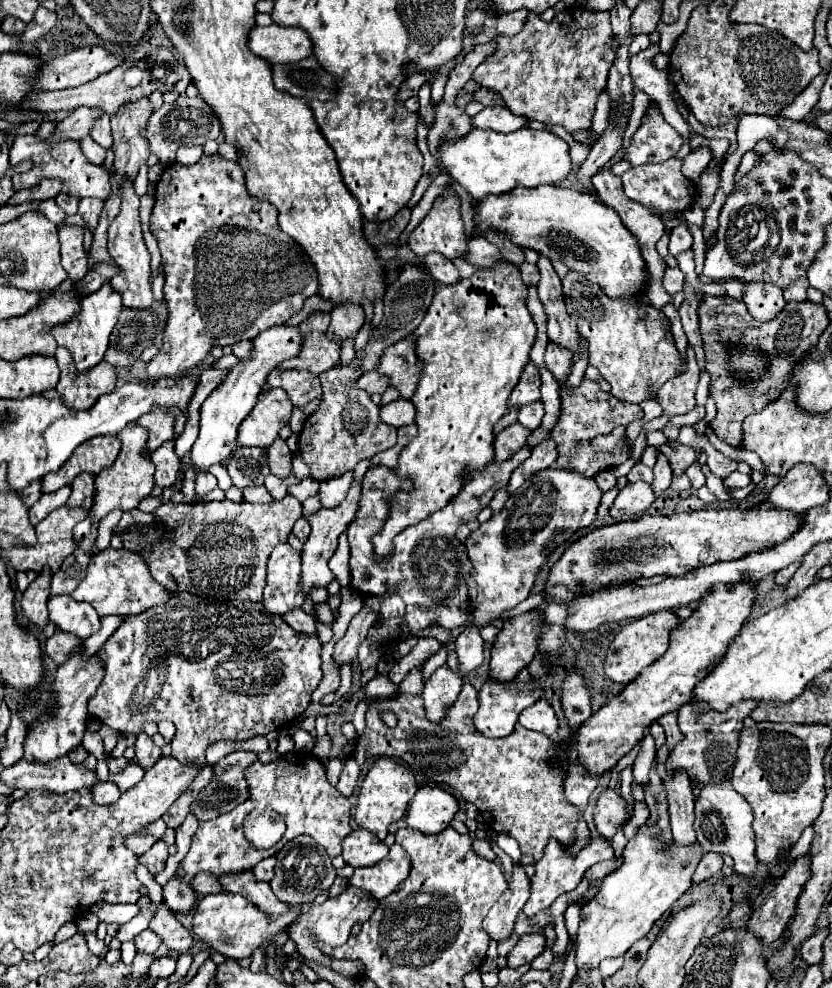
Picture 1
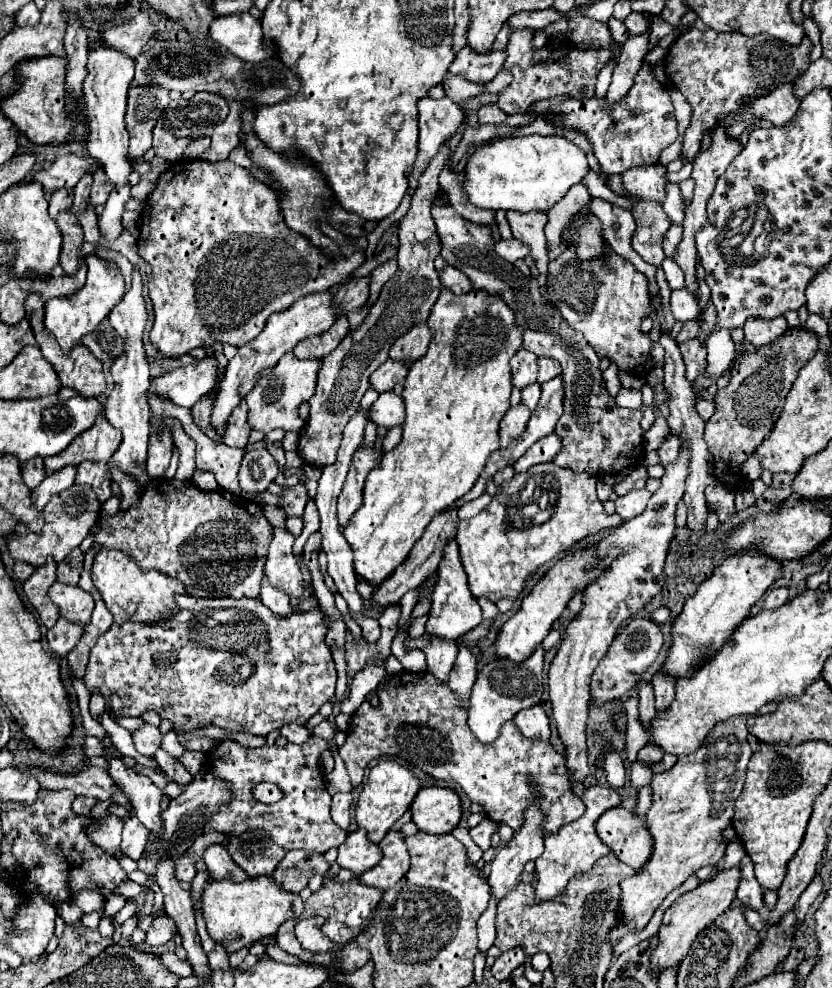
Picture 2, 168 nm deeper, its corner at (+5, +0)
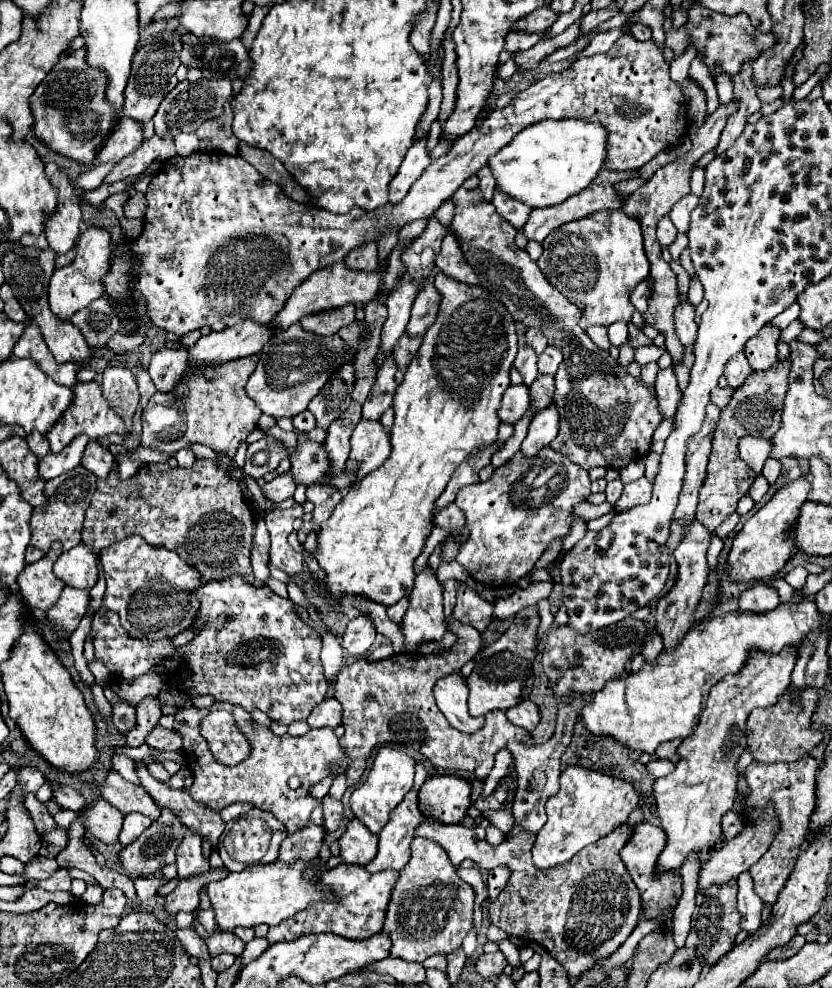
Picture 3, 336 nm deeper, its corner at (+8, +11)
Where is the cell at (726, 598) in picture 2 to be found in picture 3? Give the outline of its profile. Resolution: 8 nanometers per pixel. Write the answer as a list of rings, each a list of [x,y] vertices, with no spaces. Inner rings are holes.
[[[801,477],[785,487],[781,487],[737,533],[733,539],[733,549],[729,553],[729,577],[733,581],[751,581],[773,577],[783,569],[783,565],[795,555],[793,529],[797,527],[797,517],[801,505],[807,501],[811,489],[809,477]]]

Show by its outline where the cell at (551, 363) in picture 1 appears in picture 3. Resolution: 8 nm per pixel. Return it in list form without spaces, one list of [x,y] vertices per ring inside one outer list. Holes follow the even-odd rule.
[[[549,345],[549,347],[539,355],[539,363],[537,363],[537,365],[539,365],[539,375],[555,375],[561,359],[563,359],[561,349]]]

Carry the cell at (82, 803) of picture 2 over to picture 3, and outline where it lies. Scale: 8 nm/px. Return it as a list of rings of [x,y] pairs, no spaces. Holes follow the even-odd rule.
[[[57,785],[53,793],[55,793],[55,801],[61,805],[61,809],[79,811],[85,805],[85,799],[79,793],[75,793],[71,787],[67,787],[67,785]]]

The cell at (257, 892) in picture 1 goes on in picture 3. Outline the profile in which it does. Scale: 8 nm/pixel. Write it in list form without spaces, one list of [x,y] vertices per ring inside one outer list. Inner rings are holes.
[[[135,765],[137,775],[141,779],[141,787],[155,799],[159,807],[165,807],[189,827],[201,833],[203,839],[209,839],[209,843],[215,847],[219,843],[219,835],[225,829],[225,821],[221,815],[207,805],[197,805],[187,789],[173,789],[169,783],[161,783],[147,771],[147,765]]]

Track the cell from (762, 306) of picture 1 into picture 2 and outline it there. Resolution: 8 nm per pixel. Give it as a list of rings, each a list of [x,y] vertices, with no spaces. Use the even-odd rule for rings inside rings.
[[[776,316],[776,320],[746,320],[744,338],[756,346],[772,342],[788,328],[784,316]]]

